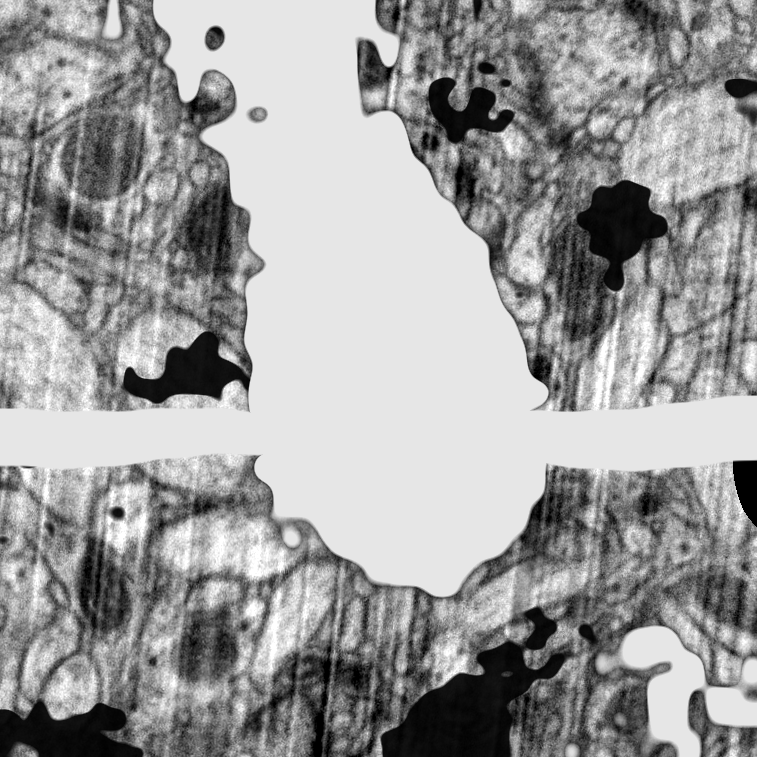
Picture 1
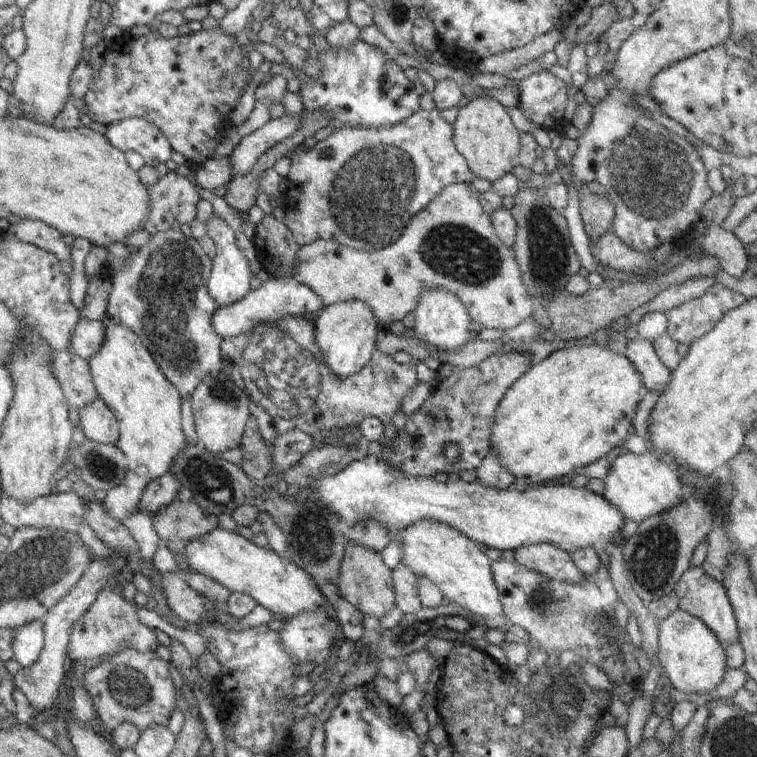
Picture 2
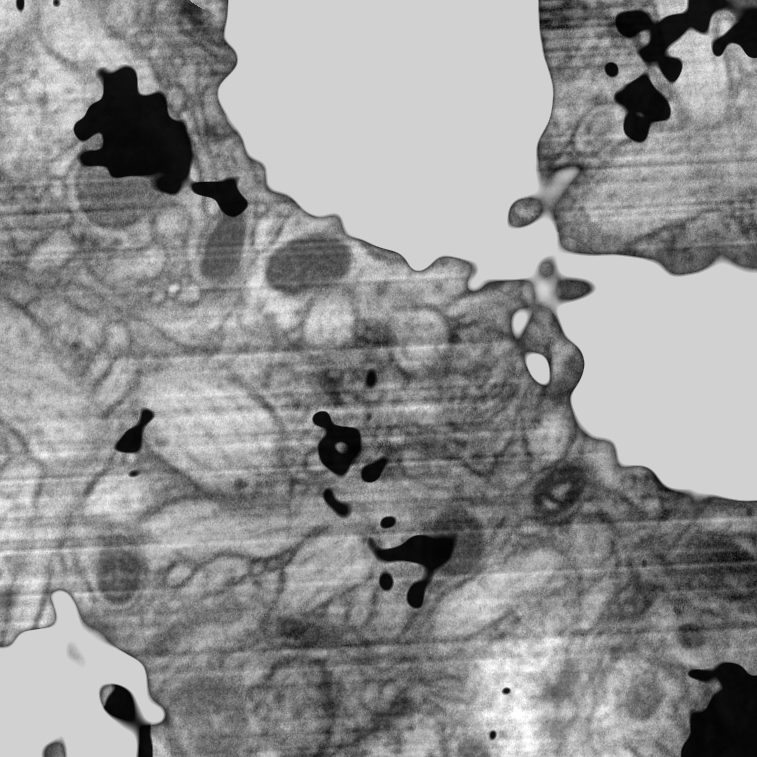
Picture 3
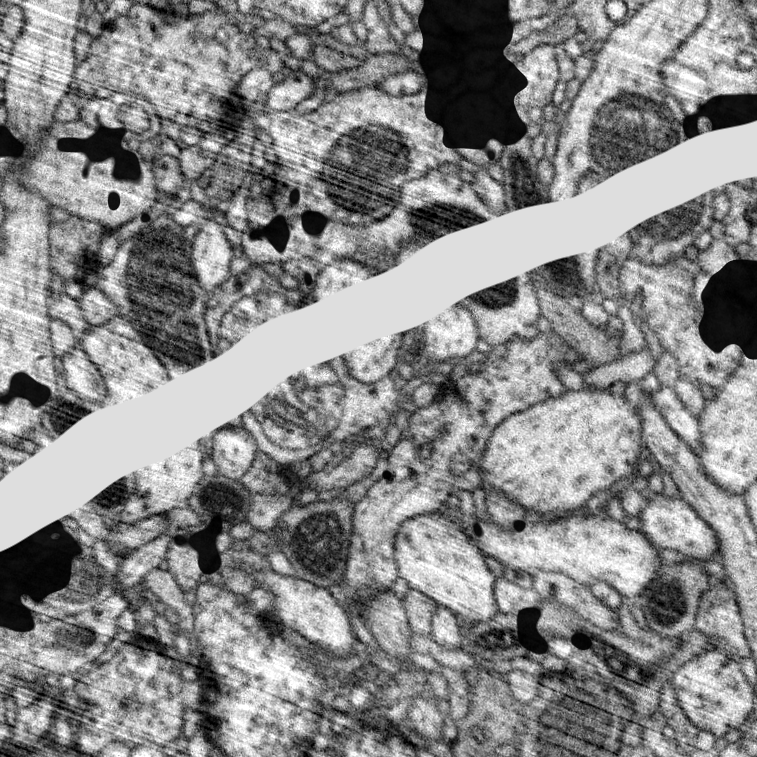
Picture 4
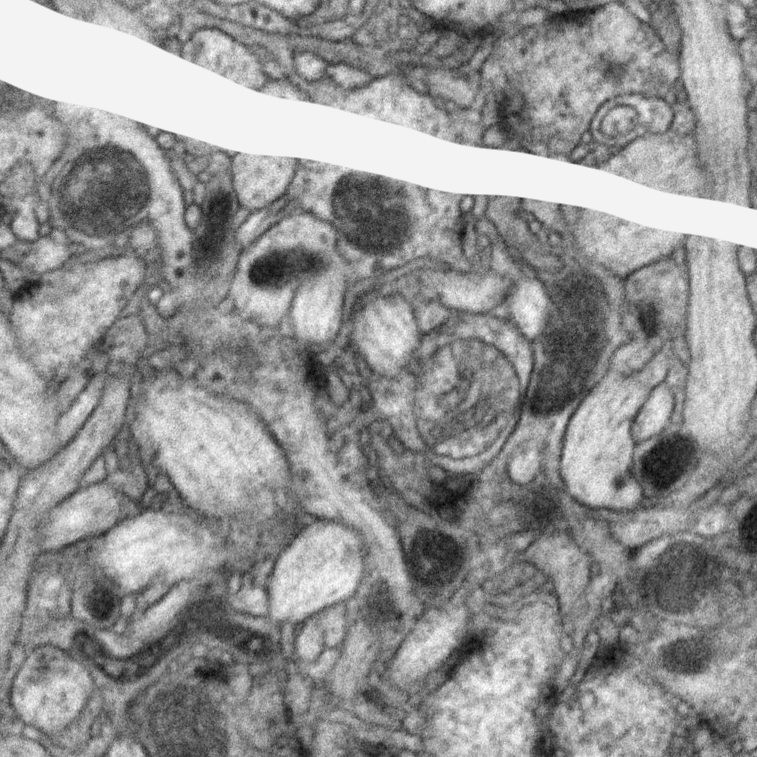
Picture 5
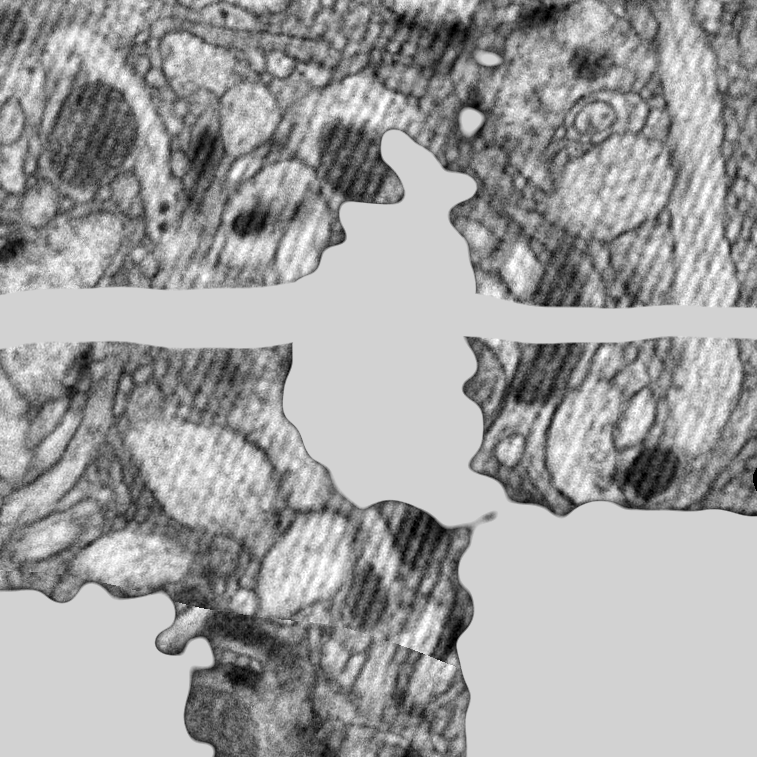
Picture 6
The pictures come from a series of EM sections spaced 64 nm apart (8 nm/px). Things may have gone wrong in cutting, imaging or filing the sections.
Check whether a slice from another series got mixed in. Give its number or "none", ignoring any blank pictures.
none

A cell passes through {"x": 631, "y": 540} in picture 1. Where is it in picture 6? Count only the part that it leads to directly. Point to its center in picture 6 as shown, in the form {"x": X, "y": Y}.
{"x": 582, "y": 452}

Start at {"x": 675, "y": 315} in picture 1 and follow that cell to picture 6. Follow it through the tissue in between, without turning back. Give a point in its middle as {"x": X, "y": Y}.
{"x": 610, "y": 361}

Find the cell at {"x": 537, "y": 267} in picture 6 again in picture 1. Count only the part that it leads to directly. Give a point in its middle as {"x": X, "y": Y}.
{"x": 524, "y": 263}

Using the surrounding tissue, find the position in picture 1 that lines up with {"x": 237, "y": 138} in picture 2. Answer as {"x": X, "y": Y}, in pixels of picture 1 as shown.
{"x": 519, "y": 121}

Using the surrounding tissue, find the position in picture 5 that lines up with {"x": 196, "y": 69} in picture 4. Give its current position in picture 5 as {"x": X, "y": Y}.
{"x": 556, "y": 69}

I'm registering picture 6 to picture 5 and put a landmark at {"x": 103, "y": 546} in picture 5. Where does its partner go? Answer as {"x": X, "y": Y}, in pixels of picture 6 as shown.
{"x": 88, "y": 554}

